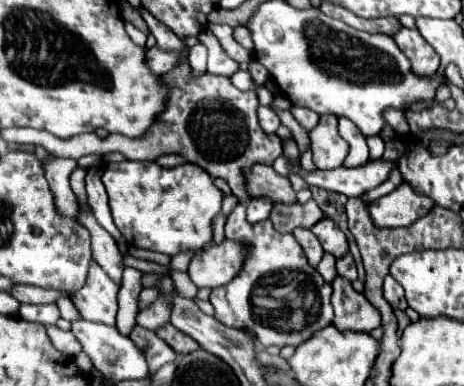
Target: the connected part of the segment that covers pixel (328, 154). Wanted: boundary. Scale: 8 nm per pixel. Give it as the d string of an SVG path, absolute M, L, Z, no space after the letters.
M321 116L319 124L309 132L313 164L317 168L339 168L348 152L349 144L337 132L337 116Z

